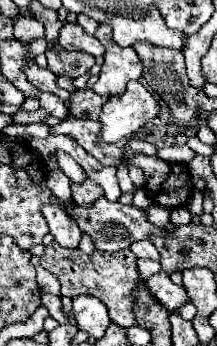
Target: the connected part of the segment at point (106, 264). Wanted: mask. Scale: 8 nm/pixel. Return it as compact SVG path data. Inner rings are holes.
M49 244L43 256L39 258L39 262L45 270L57 276L61 284L61 296L69 296L69 298L75 298L79 294L95 296L107 306L109 316L115 324L123 328L131 328L135 324L133 290L139 284L139 270L137 270L137 256L133 254L133 250L127 248L127 250L119 250L111 254L95 250L93 254L85 254L79 248L67 250L67 248L59 248L57 244Z

